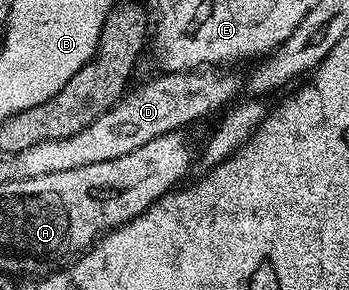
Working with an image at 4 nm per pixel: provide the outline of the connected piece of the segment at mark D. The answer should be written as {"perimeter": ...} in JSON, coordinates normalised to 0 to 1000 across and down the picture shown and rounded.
{"perimeter":[[[564,238],[559,245],[487,245],[458,252],[450,272],[413,286],[404,300],[381,297],[309,383],[295,383],[275,410],[258,417],[241,445],[226,445],[201,472],[172,483],[109,483],[52,534],[57,576],[72,607],[129,603],[132,597],[178,597],[178,583],[221,583],[235,569],[269,569],[281,555],[315,555],[327,541],[350,541],[398,503],[418,500],[464,462],[536,441],[536,424],[573,410],[602,383],[619,383],[659,341],[693,314],[693,272],[665,238]]]}

